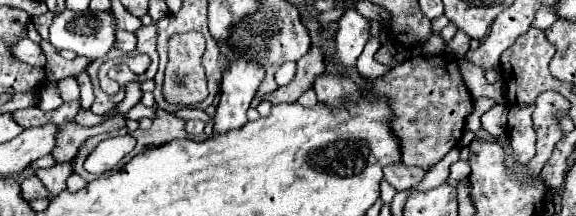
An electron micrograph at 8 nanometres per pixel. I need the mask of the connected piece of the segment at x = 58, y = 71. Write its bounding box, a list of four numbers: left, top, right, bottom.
[47,42,87,80]

